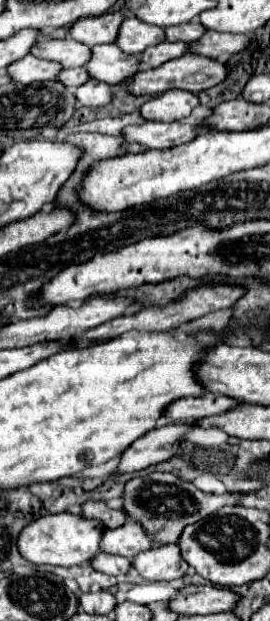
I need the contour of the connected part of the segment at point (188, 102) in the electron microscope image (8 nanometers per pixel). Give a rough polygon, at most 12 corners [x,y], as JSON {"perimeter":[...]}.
{"perimeter":[[171,89],[141,105],[147,121],[181,121],[199,99]]}

